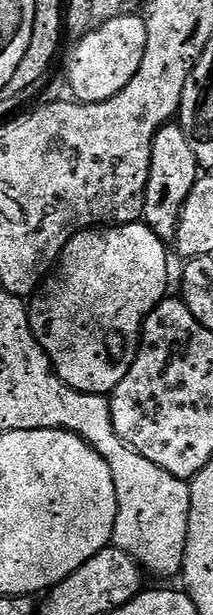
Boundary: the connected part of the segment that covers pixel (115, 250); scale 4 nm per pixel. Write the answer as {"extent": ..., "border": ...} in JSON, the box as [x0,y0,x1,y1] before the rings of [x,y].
{"extent":[28,222,169,397],"border":[[[144,222],[122,223],[119,225],[105,225],[93,227],[87,231],[80,231],[64,247],[54,270],[48,278],[40,284],[38,290],[31,296],[28,308],[28,324],[42,349],[50,357],[56,375],[66,385],[82,393],[94,393],[105,397],[111,396],[112,391],[130,373],[130,365],[134,365],[136,350],[140,348],[140,330],[144,327],[144,318],[162,302],[169,294],[168,291],[168,251],[165,240],[156,236]]]}

